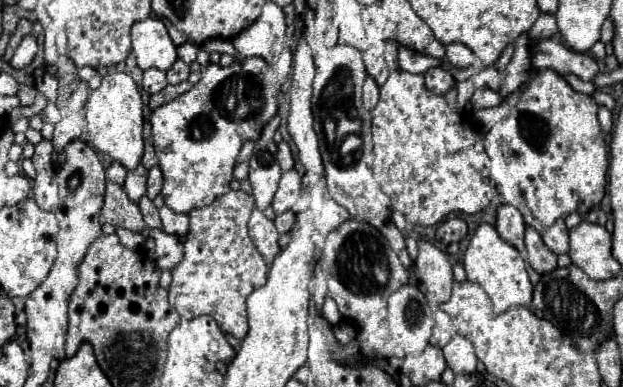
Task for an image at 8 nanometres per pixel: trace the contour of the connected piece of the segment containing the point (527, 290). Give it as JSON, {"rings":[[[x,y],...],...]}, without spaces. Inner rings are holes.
{"rings":[[[482,223],[474,231],[474,235],[470,239],[470,245],[464,253],[462,263],[464,263],[468,279],[476,281],[484,287],[484,291],[488,293],[496,313],[502,313],[502,311],[512,309],[516,305],[530,305],[530,301],[532,301],[532,283],[528,279],[528,265],[522,259],[520,251],[496,233],[494,225]]]}

